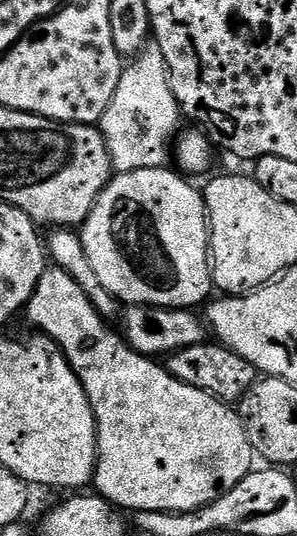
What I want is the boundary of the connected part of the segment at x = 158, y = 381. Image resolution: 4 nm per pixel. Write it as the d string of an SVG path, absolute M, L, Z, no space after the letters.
M47 268L43 272L43 276L39 280L39 284L35 288L35 292L31 296L27 307L27 315L29 314L29 322L40 333L45 334L48 338L52 338L57 343L57 347L65 353L65 358L73 365L73 370L79 376L79 380L83 384L83 388L89 397L89 403L93 409L93 415L97 421L97 471L93 474L92 485L97 486L96 493L104 498L106 502L112 502L114 506L122 511L140 512L143 510L170 510L171 512L191 512L203 508L207 504L211 504L219 496L223 496L226 487L221 486L221 478L225 484L238 482L243 480L243 476L247 476L250 470L255 466L255 455L253 445L248 441L242 441L241 446L241 466L225 466L221 470L221 462L217 459L217 406L219 400L214 394L203 392L199 388L191 388L187 384L183 384L174 374L170 374L164 365L161 366L160 361L154 360L152 357L135 352L125 341L124 337L116 329L112 330L110 323L106 321L103 315L97 311L88 296L83 292L83 288L79 288L79 284L75 284L75 280L71 280L71 276L67 276L67 272L56 268Z

